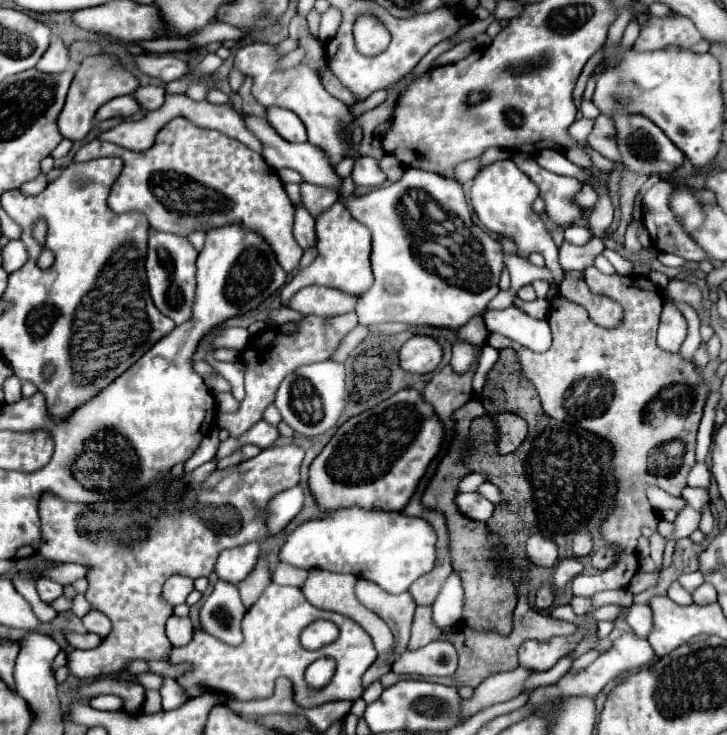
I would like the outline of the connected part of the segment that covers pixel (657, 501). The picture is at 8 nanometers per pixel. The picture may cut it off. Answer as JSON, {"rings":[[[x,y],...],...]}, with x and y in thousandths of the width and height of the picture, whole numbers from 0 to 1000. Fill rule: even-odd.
{"rings":[[[894,660],[889,665],[889,676],[894,682],[894,687],[902,693],[902,695],[916,695],[916,693],[930,693],[935,695],[941,690],[941,679],[938,676],[927,676],[922,671],[916,671],[913,665],[902,663],[902,660]]]}

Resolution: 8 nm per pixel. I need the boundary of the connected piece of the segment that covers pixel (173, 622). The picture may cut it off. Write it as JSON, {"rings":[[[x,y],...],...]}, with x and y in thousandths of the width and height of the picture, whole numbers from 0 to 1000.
{"rings":[[[234,839],[228,848],[228,864],[238,880],[250,880],[265,867],[265,849],[260,839]]]}

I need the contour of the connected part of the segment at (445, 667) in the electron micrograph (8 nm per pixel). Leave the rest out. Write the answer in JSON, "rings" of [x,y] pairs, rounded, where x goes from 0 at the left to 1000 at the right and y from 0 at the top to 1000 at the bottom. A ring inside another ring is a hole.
{"rings":[[[594,872],[575,886],[558,886],[545,897],[539,913],[558,918],[580,918],[580,921],[611,921],[622,918],[630,905],[630,886],[616,872]]]}

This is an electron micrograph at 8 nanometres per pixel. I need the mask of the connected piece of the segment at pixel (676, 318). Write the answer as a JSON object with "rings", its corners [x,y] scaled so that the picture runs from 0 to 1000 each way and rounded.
{"rings":[[[913,415],[905,448],[905,472],[922,480],[933,480],[944,456],[946,456],[946,439],[941,429],[930,418]]]}

